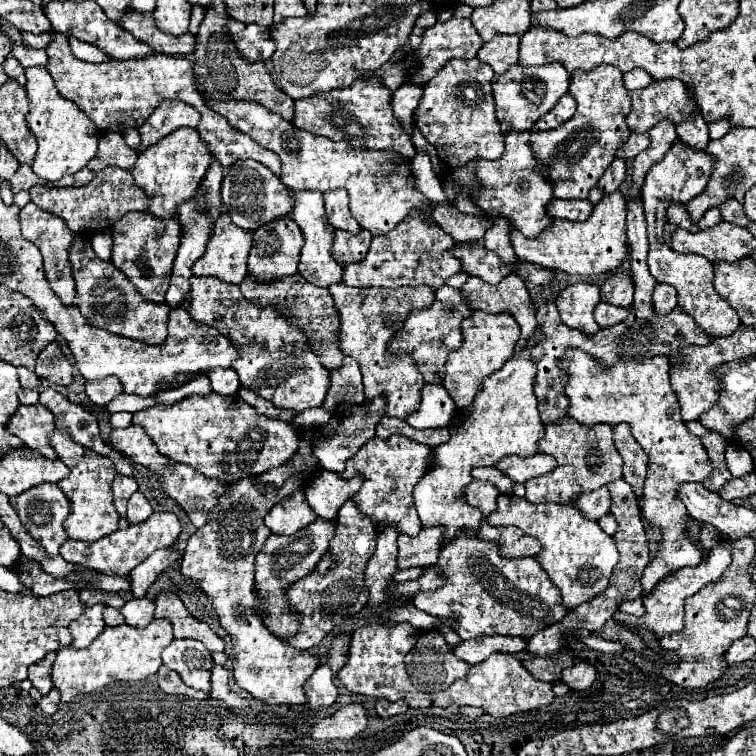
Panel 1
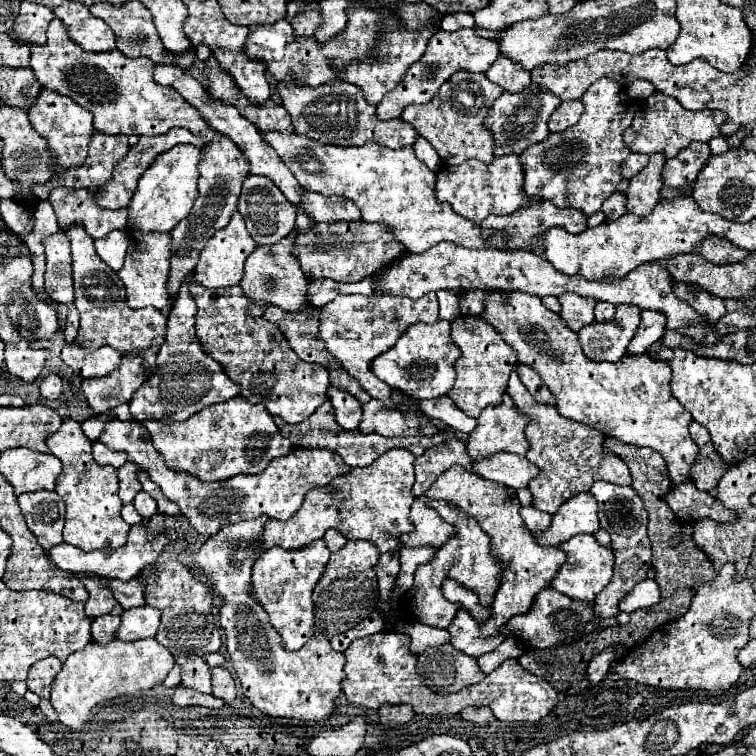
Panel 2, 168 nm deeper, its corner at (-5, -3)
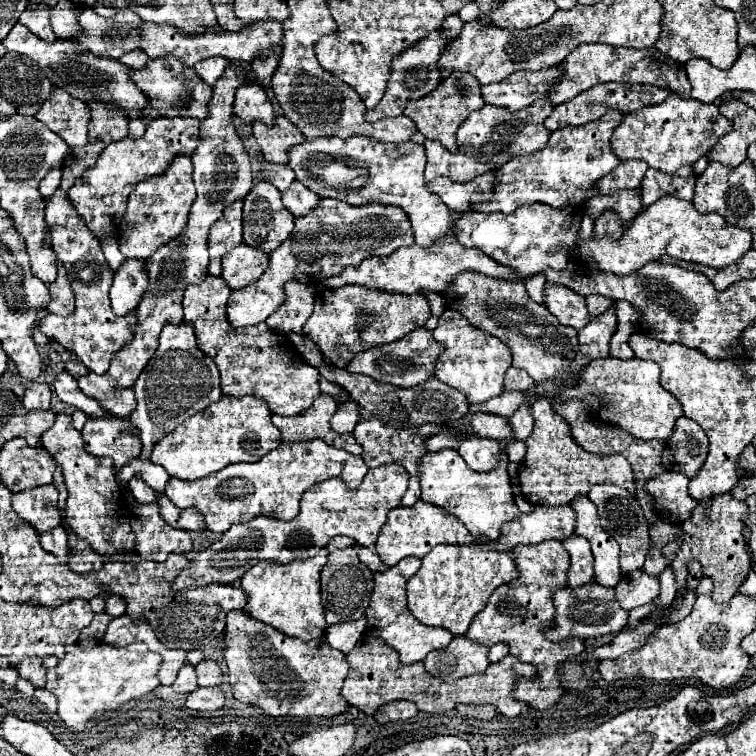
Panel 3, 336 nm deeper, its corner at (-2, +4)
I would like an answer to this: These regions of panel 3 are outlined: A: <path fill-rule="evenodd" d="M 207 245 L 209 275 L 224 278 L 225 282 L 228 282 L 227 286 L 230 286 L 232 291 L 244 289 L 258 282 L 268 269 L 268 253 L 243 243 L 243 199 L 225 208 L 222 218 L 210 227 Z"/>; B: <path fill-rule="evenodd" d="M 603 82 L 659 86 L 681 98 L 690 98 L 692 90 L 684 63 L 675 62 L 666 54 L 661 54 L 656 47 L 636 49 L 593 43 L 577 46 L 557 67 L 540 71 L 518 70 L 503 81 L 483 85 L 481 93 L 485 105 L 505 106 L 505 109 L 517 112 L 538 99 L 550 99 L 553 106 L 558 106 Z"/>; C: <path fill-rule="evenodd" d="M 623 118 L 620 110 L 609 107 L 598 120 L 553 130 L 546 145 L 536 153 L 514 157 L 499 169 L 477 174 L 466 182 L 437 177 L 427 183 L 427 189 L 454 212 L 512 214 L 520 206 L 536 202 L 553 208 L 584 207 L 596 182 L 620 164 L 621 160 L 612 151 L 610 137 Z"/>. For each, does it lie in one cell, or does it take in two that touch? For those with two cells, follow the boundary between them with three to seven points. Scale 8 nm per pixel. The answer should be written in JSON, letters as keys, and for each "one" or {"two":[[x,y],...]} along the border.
{"A":{"two":[[242,243],[231,249],[221,259],[221,276]]},"B":{"two":[[557,66],[560,75],[551,86],[551,91],[547,95],[548,98]]},"C":{"two":[[497,169],[491,196],[486,201],[477,202],[472,207],[473,210]]}}

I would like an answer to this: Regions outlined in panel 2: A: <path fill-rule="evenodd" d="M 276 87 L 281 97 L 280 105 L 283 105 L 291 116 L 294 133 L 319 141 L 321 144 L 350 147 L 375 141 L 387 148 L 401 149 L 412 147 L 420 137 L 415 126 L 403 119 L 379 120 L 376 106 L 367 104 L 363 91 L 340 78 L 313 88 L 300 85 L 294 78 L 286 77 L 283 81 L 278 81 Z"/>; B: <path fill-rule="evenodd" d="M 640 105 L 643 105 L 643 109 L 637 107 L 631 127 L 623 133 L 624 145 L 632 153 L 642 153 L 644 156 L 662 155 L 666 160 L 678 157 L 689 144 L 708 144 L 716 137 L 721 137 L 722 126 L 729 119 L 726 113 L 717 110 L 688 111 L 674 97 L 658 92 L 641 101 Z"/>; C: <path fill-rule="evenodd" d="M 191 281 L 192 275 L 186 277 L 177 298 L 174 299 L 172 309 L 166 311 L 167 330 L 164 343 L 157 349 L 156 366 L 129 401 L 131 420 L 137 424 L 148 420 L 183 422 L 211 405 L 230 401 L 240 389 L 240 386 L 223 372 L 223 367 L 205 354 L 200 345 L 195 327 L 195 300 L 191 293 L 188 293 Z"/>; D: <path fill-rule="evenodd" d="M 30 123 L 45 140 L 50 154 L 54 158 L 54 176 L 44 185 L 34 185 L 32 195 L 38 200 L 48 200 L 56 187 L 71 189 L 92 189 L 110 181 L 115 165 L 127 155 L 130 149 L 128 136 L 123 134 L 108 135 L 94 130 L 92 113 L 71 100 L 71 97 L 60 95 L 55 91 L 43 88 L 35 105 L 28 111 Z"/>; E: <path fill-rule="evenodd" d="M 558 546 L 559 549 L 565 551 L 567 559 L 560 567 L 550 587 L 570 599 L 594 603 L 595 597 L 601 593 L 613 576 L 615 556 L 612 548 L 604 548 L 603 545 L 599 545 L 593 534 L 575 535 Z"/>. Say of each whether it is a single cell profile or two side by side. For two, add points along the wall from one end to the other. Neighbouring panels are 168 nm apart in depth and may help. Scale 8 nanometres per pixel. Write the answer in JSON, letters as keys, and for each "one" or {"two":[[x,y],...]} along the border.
{"A":"one","B":"one","C":"one","D":{"two":[[94,130],[88,143],[86,157],[82,163],[65,170],[61,174],[55,175]]},"E":"one"}

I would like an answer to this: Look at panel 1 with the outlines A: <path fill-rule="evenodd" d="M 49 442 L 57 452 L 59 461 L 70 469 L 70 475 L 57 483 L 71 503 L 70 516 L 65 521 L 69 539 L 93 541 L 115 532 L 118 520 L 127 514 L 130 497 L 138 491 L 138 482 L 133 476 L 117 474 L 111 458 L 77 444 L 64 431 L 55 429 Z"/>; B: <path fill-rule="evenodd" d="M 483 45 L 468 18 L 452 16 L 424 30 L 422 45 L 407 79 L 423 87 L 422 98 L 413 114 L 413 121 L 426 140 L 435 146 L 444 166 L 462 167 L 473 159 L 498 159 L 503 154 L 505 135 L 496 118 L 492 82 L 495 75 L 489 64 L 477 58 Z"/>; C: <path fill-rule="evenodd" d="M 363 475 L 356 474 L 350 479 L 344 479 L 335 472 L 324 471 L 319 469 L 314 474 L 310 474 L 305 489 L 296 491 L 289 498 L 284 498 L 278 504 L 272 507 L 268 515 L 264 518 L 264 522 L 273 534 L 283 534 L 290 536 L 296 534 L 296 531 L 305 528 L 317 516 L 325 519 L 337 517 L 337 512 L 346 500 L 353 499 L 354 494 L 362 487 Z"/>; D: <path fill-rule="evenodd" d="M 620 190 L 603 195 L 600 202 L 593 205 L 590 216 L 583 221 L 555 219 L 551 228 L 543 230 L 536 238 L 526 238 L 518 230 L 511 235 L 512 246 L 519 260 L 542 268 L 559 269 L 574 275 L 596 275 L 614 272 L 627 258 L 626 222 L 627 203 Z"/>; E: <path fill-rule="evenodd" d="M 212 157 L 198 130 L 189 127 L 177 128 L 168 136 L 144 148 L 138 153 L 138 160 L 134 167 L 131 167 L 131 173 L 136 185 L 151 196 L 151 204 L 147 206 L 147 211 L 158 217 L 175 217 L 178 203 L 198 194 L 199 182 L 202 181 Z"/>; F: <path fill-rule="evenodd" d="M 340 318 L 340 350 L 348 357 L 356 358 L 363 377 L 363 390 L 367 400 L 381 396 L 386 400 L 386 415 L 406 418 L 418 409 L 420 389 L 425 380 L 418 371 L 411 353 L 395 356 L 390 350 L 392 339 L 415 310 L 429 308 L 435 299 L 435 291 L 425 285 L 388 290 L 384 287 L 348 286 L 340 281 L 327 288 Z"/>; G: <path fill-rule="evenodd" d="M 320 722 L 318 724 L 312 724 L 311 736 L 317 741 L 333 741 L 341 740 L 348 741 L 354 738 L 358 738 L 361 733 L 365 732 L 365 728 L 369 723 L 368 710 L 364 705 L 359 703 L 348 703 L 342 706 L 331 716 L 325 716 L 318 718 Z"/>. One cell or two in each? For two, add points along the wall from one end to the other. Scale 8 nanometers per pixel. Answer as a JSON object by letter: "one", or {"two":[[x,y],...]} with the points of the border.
{"A":{"two":[[117,474],[111,481],[110,492],[112,494],[113,508],[120,516]]},"B":{"two":[[476,57],[451,58],[422,86]]},"C":{"two":[[303,489],[305,500],[317,515]]},"D":"one","E":"one","F":"one","G":"one"}

